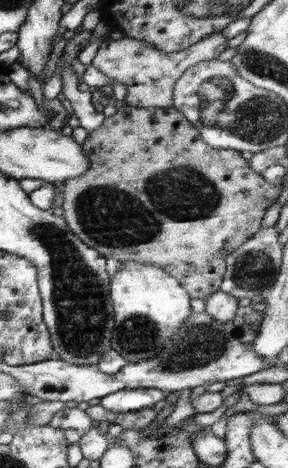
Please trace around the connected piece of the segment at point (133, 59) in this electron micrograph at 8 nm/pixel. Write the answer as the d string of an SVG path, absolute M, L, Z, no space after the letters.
M222 33L209 35L205 40L175 53L161 53L155 47L149 47L145 41L131 39L114 34L112 39L104 41L92 60L92 66L115 81L126 85L128 94L126 103L140 108L169 108L175 102L176 81L188 71L192 65L202 61L217 59L228 49L228 40Z

